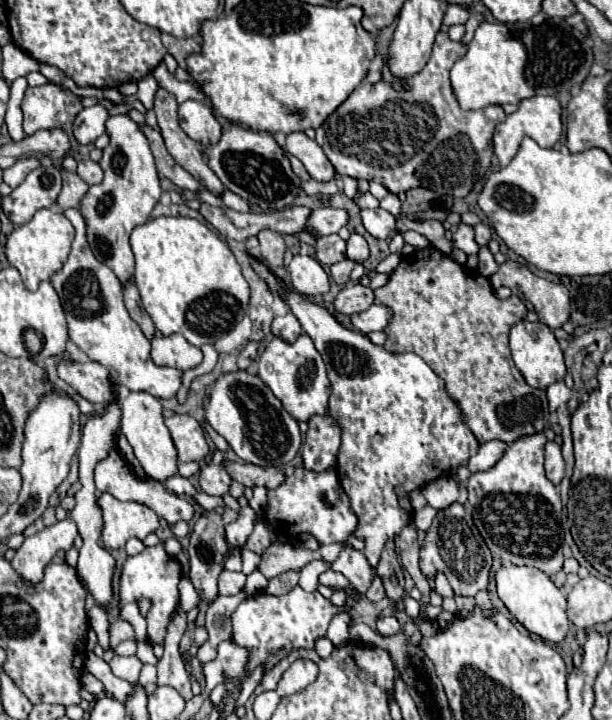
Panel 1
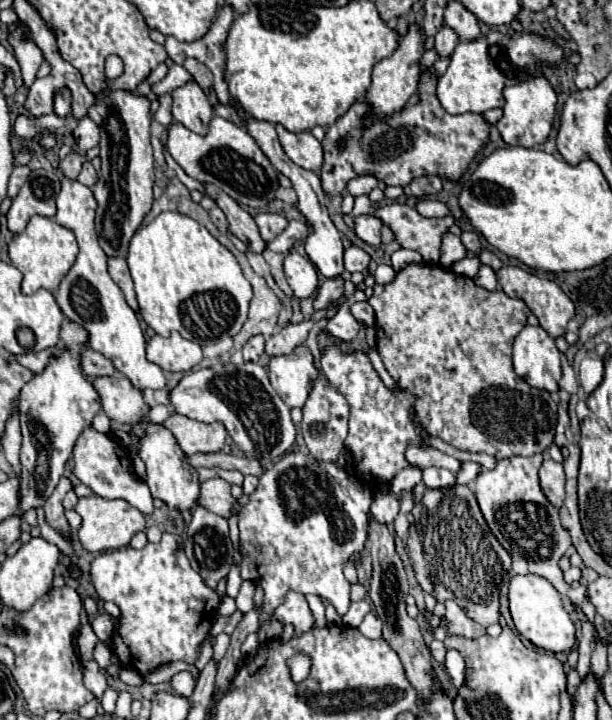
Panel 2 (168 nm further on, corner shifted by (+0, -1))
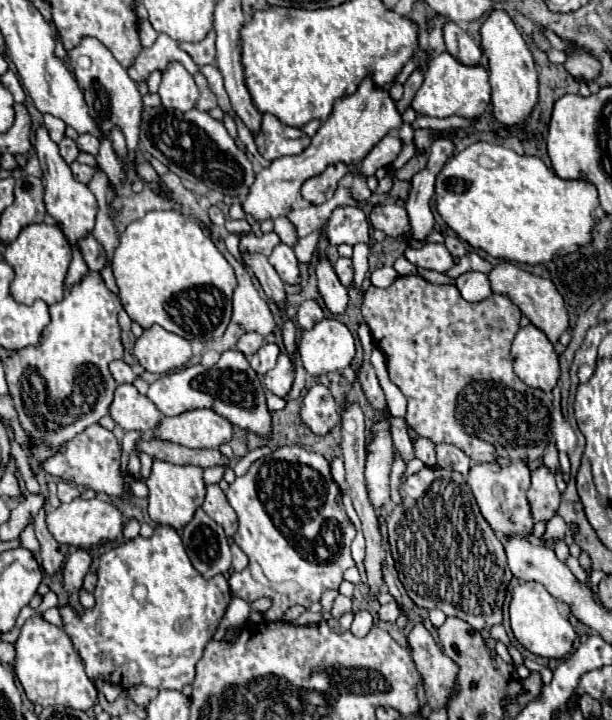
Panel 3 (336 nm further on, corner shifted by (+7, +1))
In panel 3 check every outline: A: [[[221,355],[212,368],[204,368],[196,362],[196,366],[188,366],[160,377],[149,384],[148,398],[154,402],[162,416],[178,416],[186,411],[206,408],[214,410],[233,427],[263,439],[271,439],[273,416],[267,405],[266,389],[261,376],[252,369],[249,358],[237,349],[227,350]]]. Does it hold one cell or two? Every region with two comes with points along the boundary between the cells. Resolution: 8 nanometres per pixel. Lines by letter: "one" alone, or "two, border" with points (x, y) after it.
A: one

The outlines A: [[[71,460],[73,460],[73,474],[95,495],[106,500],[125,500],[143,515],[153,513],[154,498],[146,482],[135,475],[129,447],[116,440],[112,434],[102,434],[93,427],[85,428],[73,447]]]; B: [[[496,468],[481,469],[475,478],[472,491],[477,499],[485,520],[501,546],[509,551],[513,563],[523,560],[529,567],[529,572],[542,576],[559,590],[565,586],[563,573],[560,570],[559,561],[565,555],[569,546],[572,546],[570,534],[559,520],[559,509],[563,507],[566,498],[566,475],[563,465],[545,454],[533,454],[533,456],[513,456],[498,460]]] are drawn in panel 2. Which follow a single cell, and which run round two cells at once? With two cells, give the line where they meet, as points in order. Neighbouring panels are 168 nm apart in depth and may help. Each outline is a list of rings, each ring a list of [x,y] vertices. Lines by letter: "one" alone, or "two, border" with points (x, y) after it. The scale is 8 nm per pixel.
A: one
B: two, border (545, 455), (538, 470), (538, 481), (546, 499), (558, 509)

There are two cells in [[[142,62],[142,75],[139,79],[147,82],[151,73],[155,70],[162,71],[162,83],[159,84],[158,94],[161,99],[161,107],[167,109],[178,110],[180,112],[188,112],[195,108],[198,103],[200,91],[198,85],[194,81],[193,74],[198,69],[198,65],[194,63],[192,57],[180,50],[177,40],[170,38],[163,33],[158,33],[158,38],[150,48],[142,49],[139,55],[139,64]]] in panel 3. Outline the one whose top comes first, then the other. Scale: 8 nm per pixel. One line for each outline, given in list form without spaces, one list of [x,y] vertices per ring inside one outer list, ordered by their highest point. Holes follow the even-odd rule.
[[[158,33],[158,38],[153,46],[142,49],[139,55],[139,64],[141,62],[142,75],[139,76],[139,79],[142,82],[147,82],[155,70],[163,71],[168,64],[173,62],[182,64],[191,75],[199,70],[192,57],[180,50],[178,41],[163,33]]]
[[[179,62],[168,64],[162,72],[162,83],[158,89],[161,107],[180,112],[195,108],[200,91],[193,75]]]

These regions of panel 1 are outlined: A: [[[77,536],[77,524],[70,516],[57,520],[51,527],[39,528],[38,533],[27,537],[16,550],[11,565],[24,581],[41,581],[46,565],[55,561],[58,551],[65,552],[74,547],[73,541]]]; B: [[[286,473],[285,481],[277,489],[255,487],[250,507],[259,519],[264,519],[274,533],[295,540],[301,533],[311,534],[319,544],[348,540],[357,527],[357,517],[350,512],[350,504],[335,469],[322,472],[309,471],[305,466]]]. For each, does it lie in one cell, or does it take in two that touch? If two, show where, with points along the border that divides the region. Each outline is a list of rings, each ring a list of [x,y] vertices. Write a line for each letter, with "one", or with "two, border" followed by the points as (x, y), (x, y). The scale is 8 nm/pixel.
A: one
B: two, border (268, 490), (266, 493), (267, 503), (264, 508), (264, 518)

